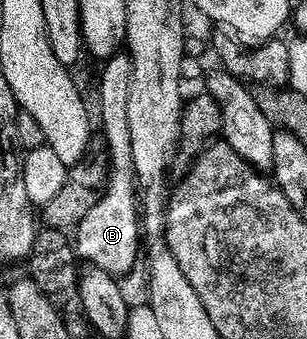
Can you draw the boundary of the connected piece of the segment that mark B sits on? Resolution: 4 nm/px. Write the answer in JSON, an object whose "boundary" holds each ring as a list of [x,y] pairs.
{"boundary":[[[118,51],[113,57],[104,58],[101,69],[101,82],[97,85],[97,101],[101,104],[101,129],[105,132],[105,145],[109,148],[107,152],[107,176],[105,178],[105,188],[101,198],[95,203],[95,207],[91,207],[91,211],[87,211],[87,215],[83,215],[83,219],[75,227],[75,252],[82,262],[88,263],[90,266],[102,269],[114,275],[122,275],[137,261],[137,233],[139,237],[139,201],[135,196],[135,174],[133,171],[133,160],[131,159],[131,127],[127,127],[127,94],[131,91],[131,59],[128,52]]]}

